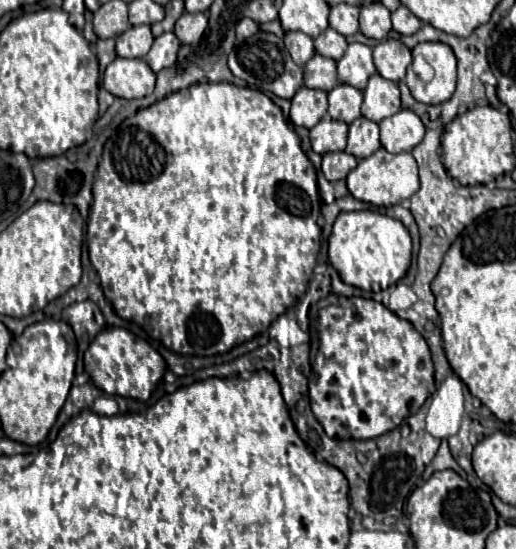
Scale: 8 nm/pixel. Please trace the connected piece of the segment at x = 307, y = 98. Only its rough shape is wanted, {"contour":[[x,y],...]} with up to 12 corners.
{"contour":[[301,87],[291,99],[293,125],[311,129],[327,113],[325,91]]}

